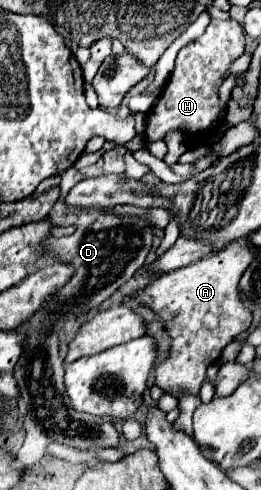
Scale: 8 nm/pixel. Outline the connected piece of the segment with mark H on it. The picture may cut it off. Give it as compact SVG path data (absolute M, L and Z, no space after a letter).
M213 19L205 33L185 45L179 55L175 69L163 87L159 101L155 103L153 111L147 117L147 131L145 139L157 141L163 139L169 131L185 127L187 135L207 133L211 127L219 127L223 121L223 111L219 109L219 85L223 73L229 65L243 55L243 27L237 21L219 21Z

